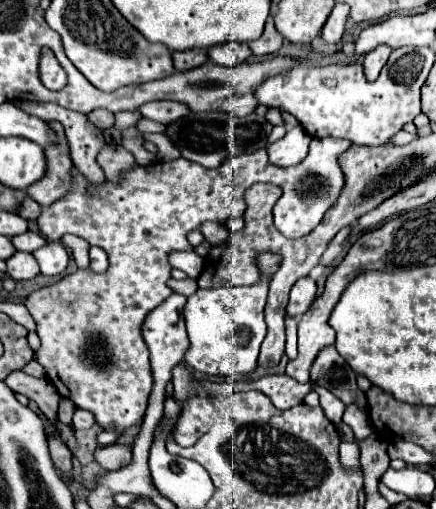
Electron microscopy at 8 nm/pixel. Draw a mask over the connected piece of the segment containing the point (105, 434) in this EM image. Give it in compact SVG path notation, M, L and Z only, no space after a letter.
M102 429L98 435L96 435L96 443L98 445L114 445L116 441L118 441L118 437L120 437L120 433L116 431L116 429Z

